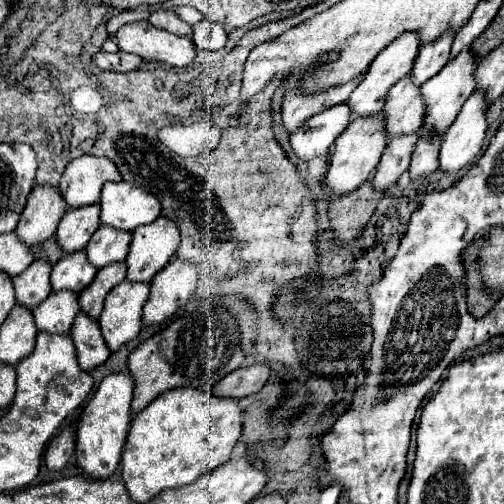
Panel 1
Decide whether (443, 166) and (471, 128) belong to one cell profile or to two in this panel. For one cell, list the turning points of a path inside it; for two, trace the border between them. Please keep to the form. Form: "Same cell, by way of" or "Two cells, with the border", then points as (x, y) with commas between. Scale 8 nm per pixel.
Same cell, by way of (457, 147)

